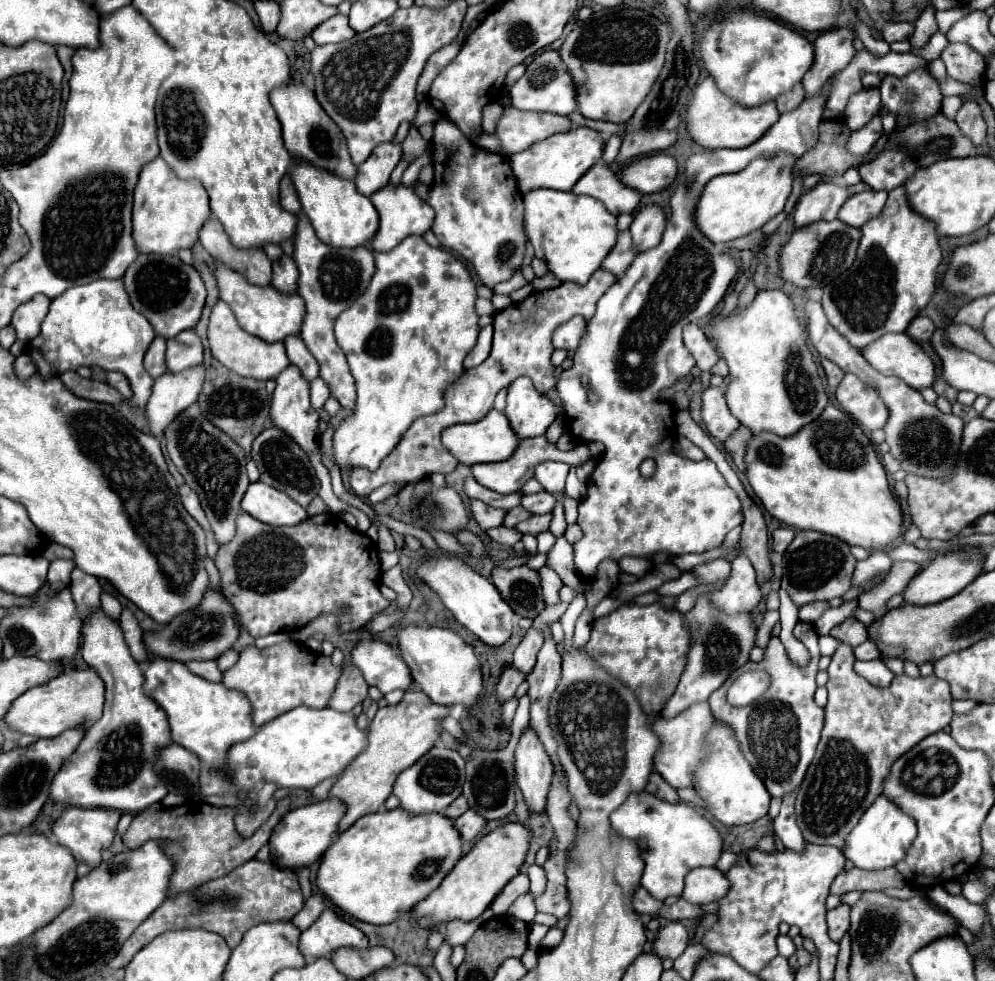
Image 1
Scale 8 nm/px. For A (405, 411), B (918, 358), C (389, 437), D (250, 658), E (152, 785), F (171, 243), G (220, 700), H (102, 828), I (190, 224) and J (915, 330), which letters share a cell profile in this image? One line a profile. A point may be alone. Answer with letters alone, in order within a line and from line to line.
A C
B
D
E
F I
G
H
J

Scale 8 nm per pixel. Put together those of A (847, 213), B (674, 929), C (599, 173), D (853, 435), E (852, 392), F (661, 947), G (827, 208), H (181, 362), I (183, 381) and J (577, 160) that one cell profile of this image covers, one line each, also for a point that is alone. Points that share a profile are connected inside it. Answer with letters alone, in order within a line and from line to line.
A
B F
C
D
E
G
H
I
J

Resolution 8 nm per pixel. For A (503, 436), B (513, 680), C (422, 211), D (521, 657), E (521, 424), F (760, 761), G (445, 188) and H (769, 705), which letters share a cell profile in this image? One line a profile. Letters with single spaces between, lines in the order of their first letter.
A
B
C
D
E
F H
G

